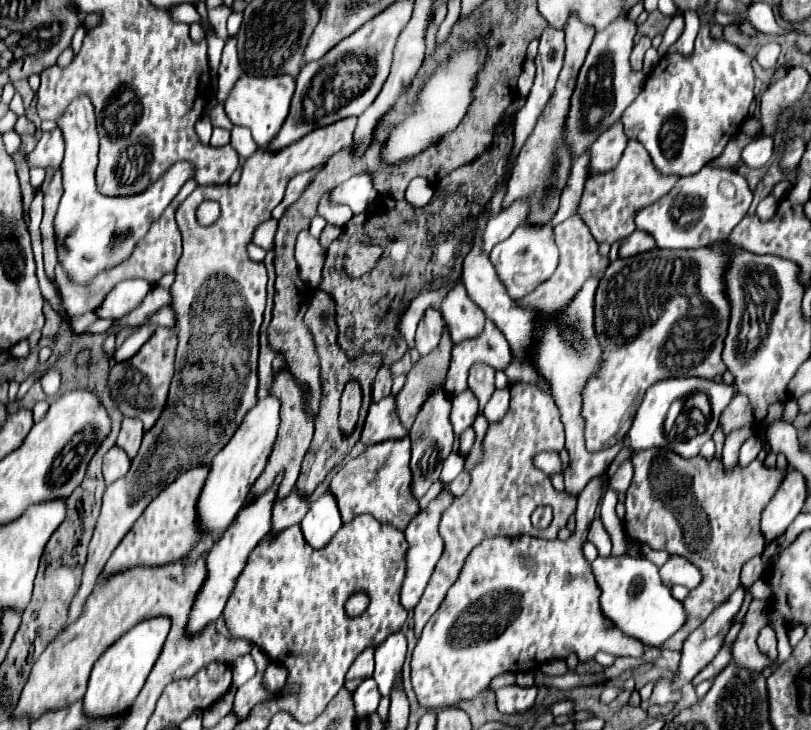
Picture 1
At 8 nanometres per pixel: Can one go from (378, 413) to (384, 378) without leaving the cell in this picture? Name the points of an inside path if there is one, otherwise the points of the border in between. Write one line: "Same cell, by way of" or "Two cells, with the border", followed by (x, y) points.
Two cells, with the border (372, 403), (379, 402), (379, 400), (383, 400), (383, 398), (387, 398), (387, 396), (391, 396), (392, 394)

